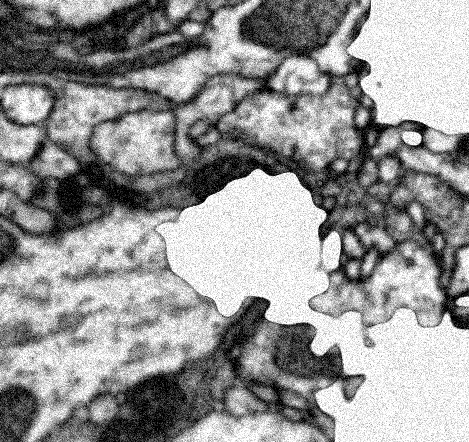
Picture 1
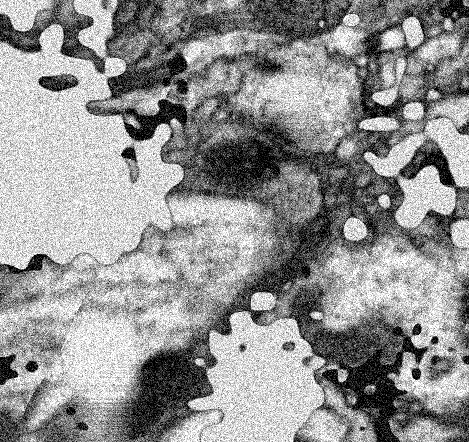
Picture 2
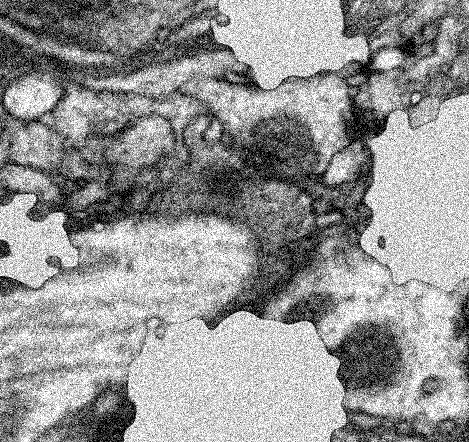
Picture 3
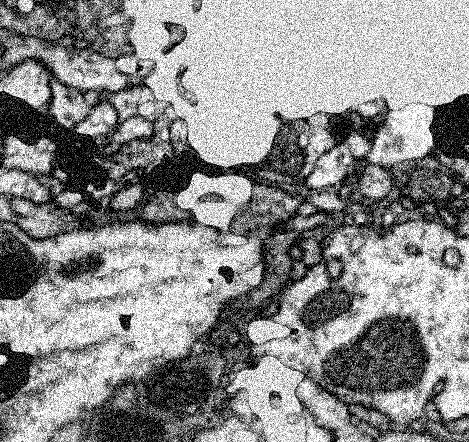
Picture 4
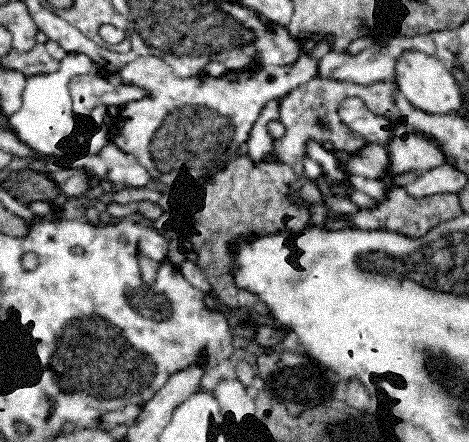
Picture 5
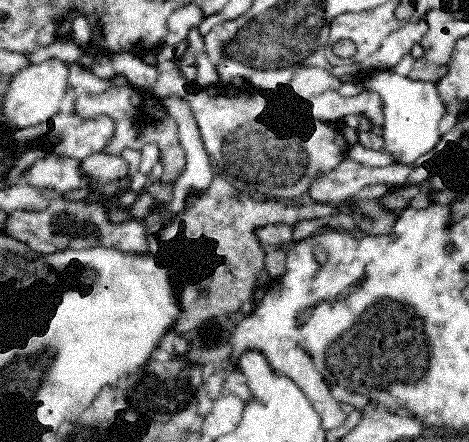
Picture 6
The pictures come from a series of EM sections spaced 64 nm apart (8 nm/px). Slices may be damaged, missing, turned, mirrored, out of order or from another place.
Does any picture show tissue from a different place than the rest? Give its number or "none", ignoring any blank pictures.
none

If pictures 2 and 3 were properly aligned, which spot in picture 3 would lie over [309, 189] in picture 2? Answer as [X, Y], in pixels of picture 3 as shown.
[300, 208]

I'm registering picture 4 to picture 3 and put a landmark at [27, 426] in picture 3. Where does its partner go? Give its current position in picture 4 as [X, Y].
[41, 424]

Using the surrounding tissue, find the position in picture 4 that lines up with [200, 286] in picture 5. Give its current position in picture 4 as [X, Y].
[282, 284]

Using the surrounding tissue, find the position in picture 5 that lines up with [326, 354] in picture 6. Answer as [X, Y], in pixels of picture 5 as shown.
[152, 369]

